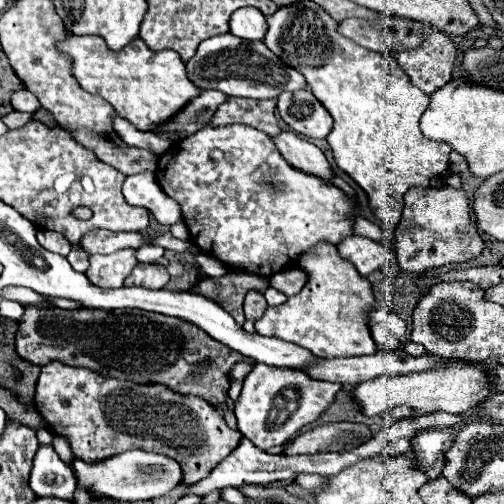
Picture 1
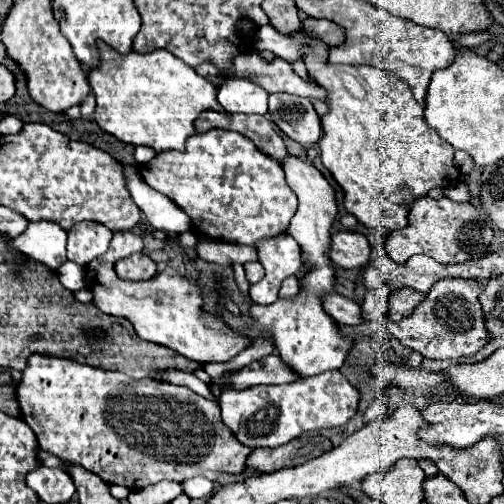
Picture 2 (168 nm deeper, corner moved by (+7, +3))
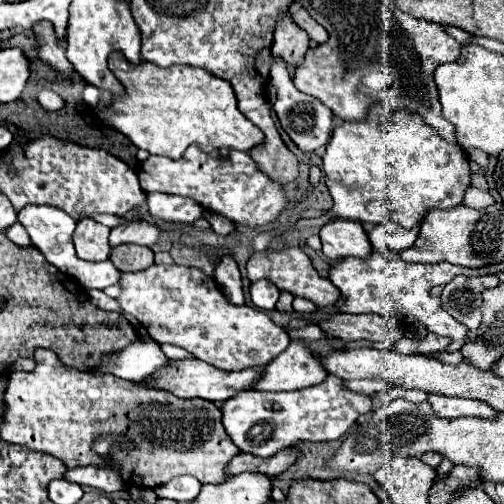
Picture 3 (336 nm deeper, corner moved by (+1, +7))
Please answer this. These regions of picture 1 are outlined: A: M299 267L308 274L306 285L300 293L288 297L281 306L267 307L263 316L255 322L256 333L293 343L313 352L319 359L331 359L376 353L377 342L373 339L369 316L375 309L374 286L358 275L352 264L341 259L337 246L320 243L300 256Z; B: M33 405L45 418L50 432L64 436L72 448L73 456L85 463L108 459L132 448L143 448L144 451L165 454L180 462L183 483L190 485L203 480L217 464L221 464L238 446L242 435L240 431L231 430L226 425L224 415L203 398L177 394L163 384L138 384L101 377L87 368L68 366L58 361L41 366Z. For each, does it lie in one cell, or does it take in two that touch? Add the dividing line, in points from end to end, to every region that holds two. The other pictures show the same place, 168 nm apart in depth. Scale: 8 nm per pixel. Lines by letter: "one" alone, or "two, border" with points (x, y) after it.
A: one
B: one

